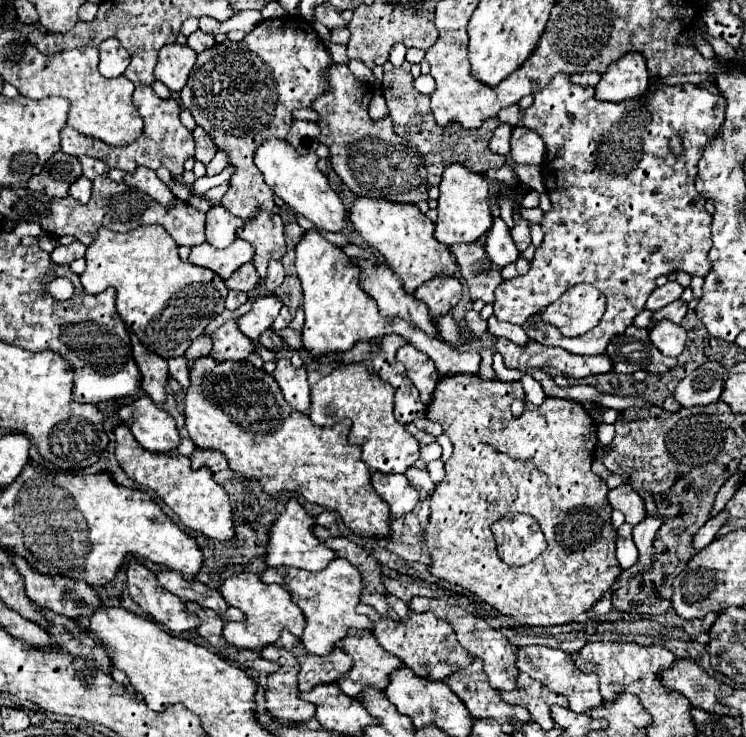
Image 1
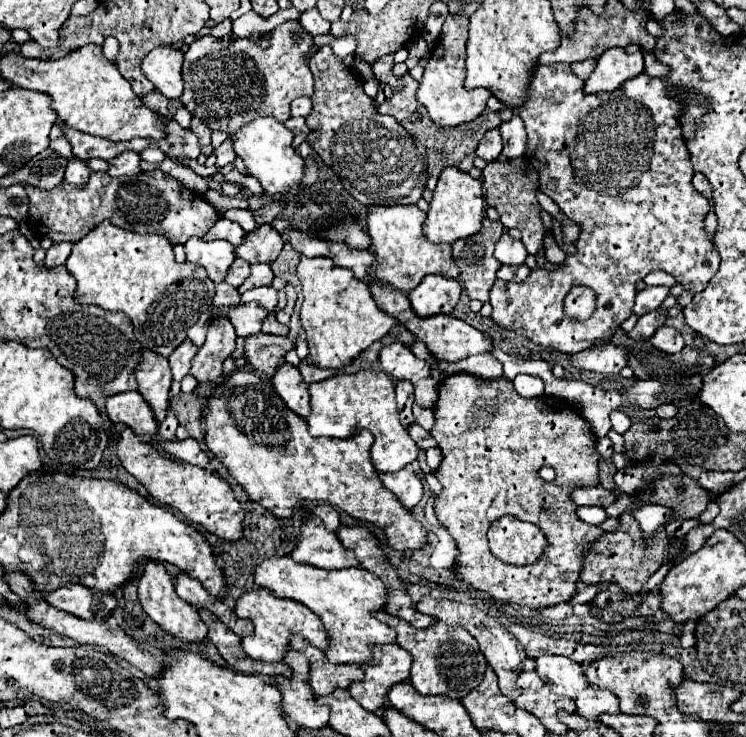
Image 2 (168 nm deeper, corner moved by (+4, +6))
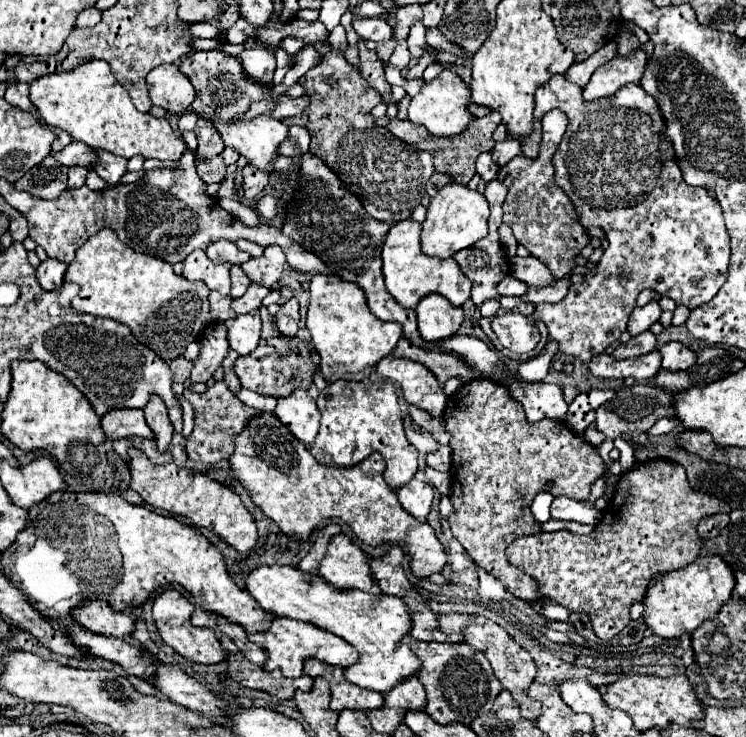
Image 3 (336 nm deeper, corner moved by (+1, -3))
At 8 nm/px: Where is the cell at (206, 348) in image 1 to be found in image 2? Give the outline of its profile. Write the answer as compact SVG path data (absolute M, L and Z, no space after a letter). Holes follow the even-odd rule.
M183 340L181 346L167 358L171 372L173 372L173 380L181 382L189 374L191 360L193 360L195 354L197 354L197 346L191 340Z

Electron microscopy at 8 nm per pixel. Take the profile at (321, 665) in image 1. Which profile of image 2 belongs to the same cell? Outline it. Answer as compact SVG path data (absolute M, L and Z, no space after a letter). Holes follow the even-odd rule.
M311 662L309 686L315 696L325 696L335 688L349 688L351 682L361 680L363 670L357 664L331 664L331 662Z

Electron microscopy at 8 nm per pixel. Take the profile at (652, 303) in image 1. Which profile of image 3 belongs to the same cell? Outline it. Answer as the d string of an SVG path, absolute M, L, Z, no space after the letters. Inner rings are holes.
M650 301L646 307L636 307L628 321L628 333L634 337L634 335L640 335L642 331L648 331L650 325L654 325L658 321L660 313L662 313L662 309L660 309L658 301Z

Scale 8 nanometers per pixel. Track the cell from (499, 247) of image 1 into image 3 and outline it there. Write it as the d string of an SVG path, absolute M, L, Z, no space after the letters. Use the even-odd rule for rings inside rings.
M516 255L510 259L510 265L512 265L512 277L526 283L528 287L548 287L556 283L556 277L550 273L550 269L534 257Z

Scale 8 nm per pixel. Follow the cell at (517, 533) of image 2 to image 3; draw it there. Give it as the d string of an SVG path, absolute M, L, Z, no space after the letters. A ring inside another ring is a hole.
M650 459L646 463L636 463L630 471L620 475L614 487L614 495L604 507L602 519L598 521L592 535L572 535L570 531L526 535L512 541L506 549L506 555L512 565L522 569L538 583L538 593L542 597L564 605L570 611L586 613L592 621L594 633L602 641L610 641L628 625L630 605L644 597L650 577L682 569L696 561L704 545L704 539L696 531L698 523L704 517L730 511L730 505L726 505L718 497L692 491L686 481L686 471L680 463L666 459Z

